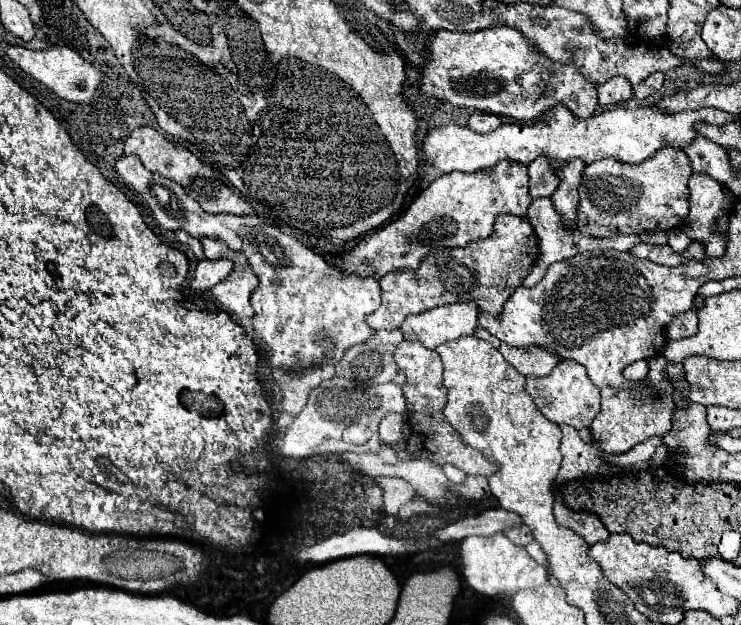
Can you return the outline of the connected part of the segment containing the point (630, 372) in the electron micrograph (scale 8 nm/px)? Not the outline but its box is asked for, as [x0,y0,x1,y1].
[625,359,647,381]

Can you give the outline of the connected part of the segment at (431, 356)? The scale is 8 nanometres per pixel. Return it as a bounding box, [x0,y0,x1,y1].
[395,341,497,477]

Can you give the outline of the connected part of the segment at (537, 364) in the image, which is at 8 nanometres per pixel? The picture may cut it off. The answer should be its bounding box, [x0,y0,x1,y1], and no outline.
[475,327,557,377]

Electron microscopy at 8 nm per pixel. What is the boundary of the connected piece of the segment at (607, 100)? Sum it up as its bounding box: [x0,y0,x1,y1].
[597,77,633,107]

